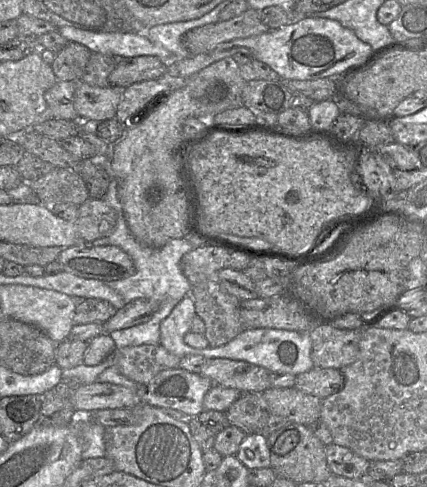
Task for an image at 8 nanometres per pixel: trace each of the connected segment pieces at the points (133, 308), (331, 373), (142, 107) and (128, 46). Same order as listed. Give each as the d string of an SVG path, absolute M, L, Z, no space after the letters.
M139 298L127 302L103 324L103 333L126 329L148 321L159 308L155 299Z
M314 366L311 370L296 375L294 387L323 400L340 391L343 385L344 376L341 370Z
M146 80L124 88L115 118L124 127L130 126L143 119L147 111L158 105L157 97L160 94L175 88L177 87L170 87L169 83L160 83L158 80Z
M59 27L57 31L68 42L86 46L92 53L102 53L114 57L156 56L165 63L177 60L174 54L162 45L152 42L145 32L91 31L75 27Z

